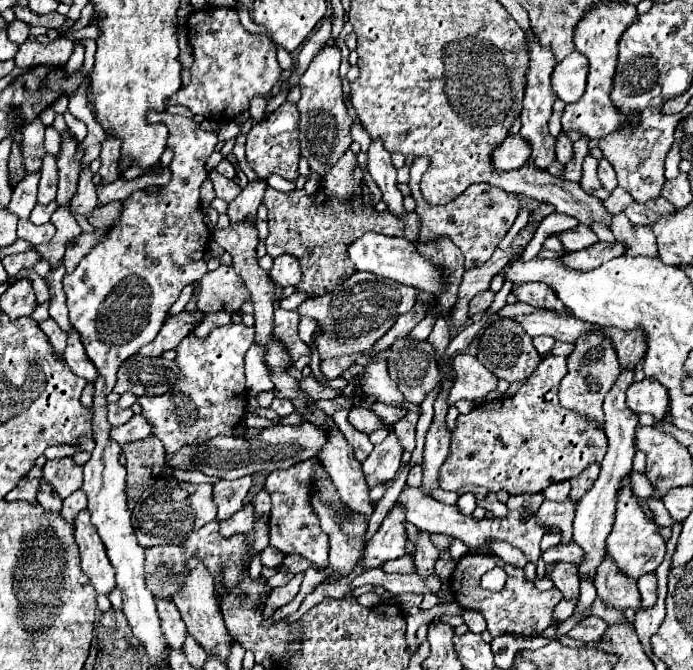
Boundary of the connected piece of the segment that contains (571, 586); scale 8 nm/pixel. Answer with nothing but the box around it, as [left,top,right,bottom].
[547,562,579,598]

